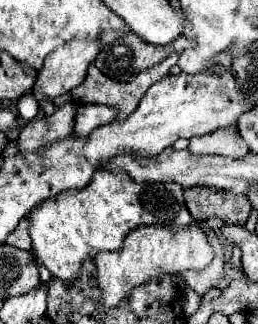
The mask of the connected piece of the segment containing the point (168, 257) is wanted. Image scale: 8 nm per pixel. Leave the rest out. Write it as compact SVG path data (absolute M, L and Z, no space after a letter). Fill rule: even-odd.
M197 224L187 228L169 230L165 226L139 226L131 230L123 242L121 250L115 252L99 252L95 256L97 266L97 282L103 292L103 308L113 308L121 302L123 296L129 294L131 288L147 282L161 272L183 272L183 270L201 270L213 260L213 248L207 242L207 234Z

